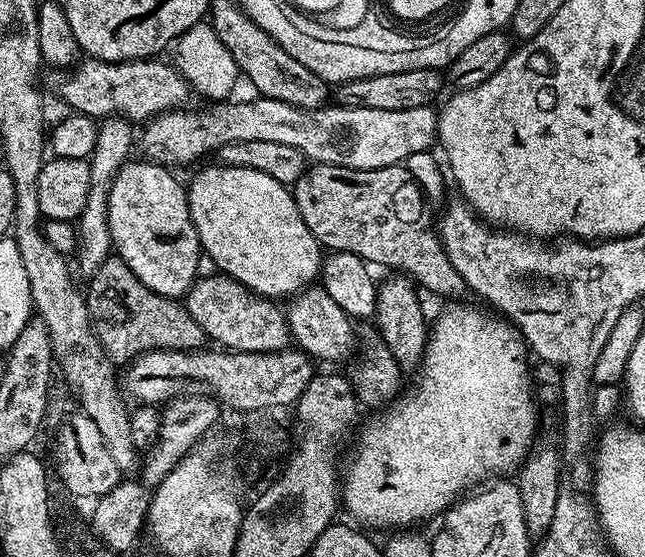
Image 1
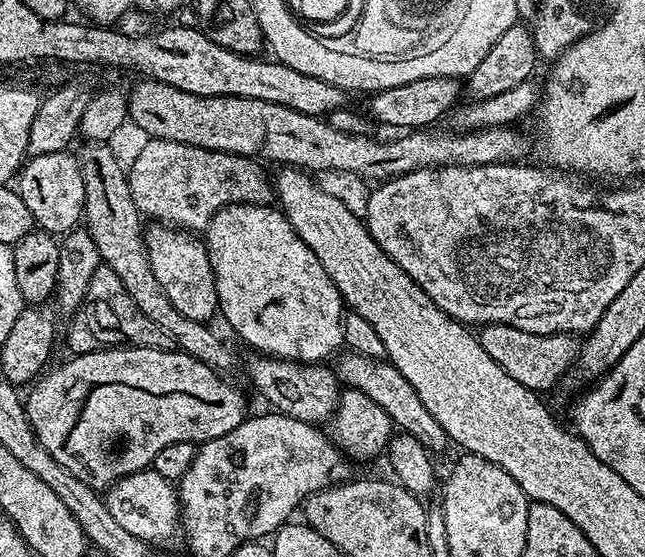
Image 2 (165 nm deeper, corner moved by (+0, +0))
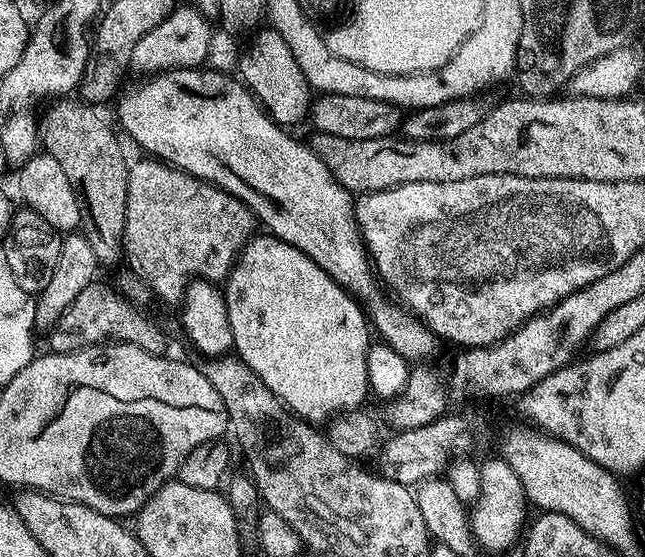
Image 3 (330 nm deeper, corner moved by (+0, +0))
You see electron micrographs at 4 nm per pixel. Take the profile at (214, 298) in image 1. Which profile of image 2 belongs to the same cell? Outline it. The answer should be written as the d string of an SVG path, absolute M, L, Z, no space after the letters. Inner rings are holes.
M263 354L254 356L248 364L248 376L253 386L268 400L275 411L317 426L331 421L340 404L342 385L327 363L303 364L300 361L279 360Z

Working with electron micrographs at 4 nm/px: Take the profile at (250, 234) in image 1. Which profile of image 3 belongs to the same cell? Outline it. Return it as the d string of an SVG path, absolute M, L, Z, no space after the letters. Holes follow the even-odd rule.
M271 234L260 235L253 235L252 239L249 240L222 288L226 310L230 314L230 330L234 334L232 347L235 355L239 356L246 366L250 366L250 370L254 370L254 374L258 374L258 378L262 378L262 382L266 382L268 389L283 402L285 408L293 416L299 416L300 419L309 422L328 419L328 421L331 421L341 414L351 414L357 411L363 405L360 403L366 398L369 399L370 396L368 375L366 374L366 354L370 347L370 339L368 340L368 328L370 332L369 317L367 320L364 317L363 310L356 305L357 297L341 284L337 284L334 278L330 278L330 274L326 274L326 270L322 270L310 257L302 254L302 250L282 242L277 236Z

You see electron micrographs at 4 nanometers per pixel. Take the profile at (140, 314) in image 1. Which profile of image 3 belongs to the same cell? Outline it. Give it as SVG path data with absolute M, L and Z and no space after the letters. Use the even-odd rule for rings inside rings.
M94 282L70 302L70 306L51 325L48 344L53 353L77 352L79 348L103 346L109 342L138 346L155 356L163 356L169 351L168 340L162 329L147 320L142 313L131 308L120 296L115 296L106 285Z

